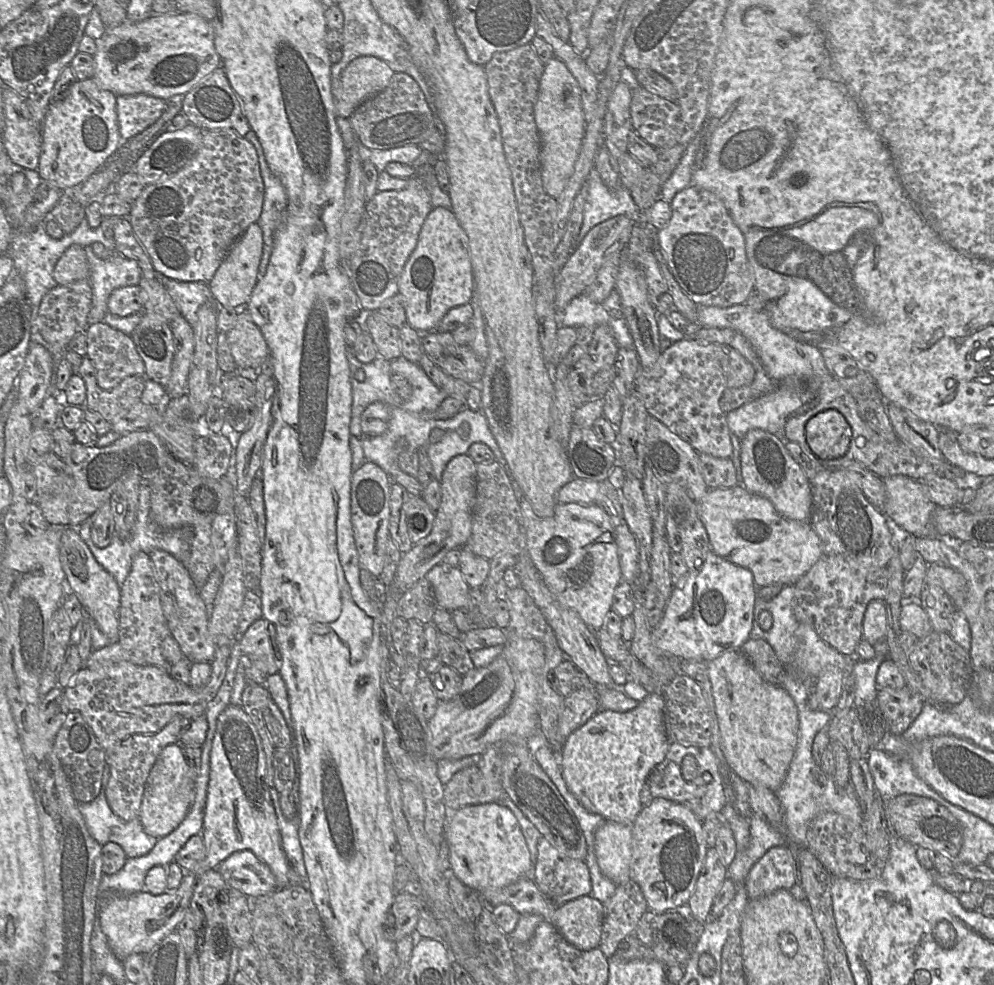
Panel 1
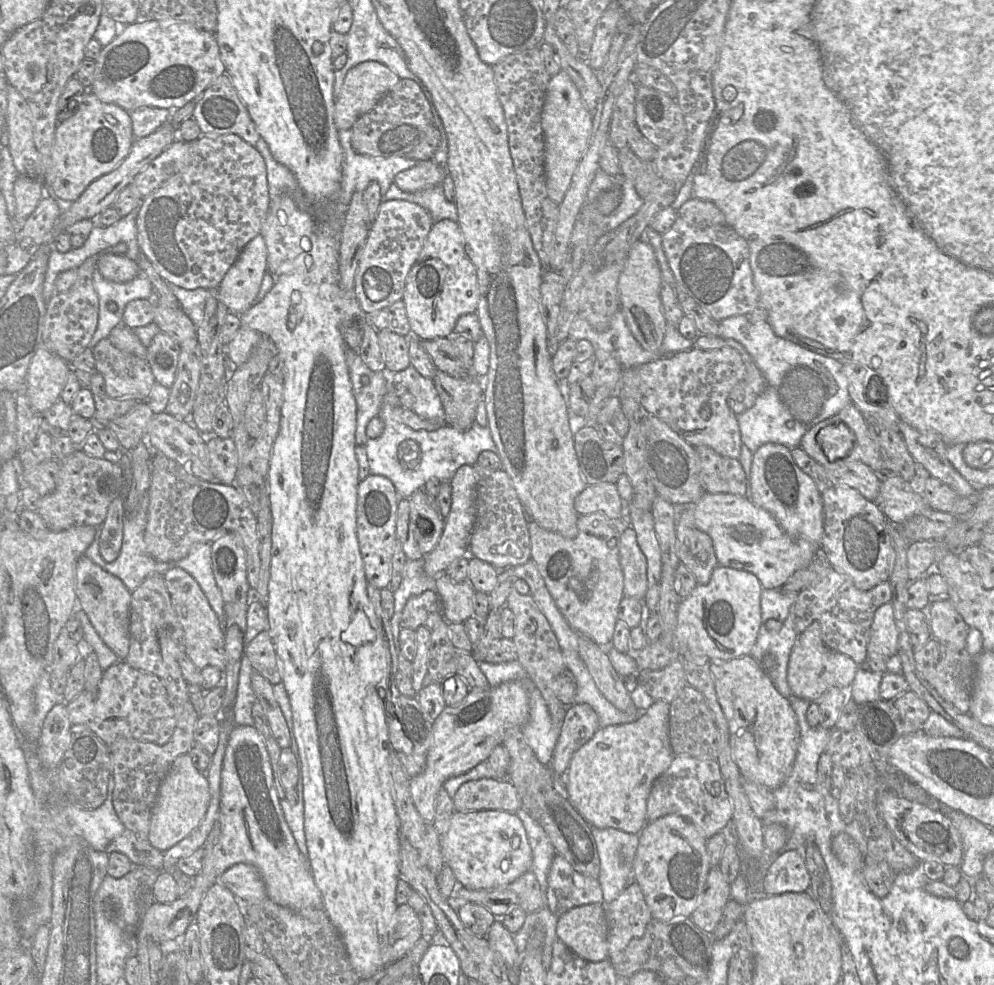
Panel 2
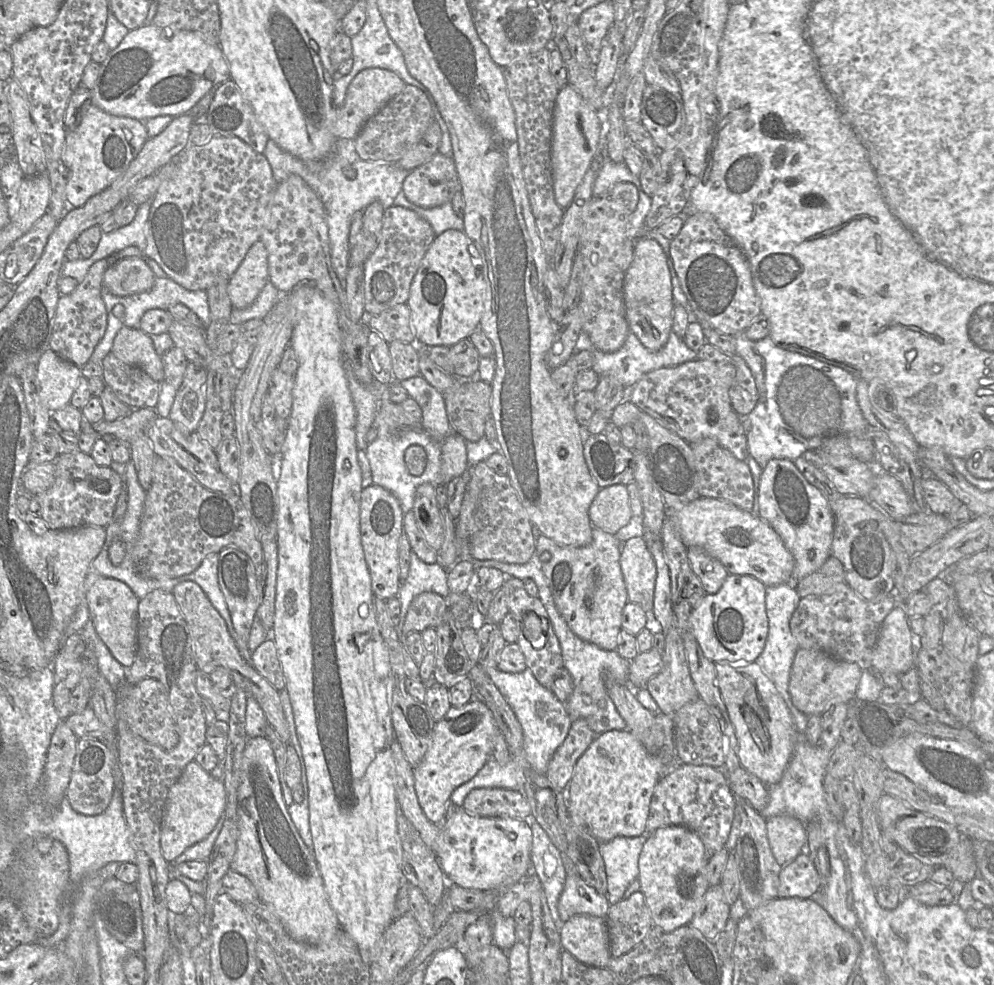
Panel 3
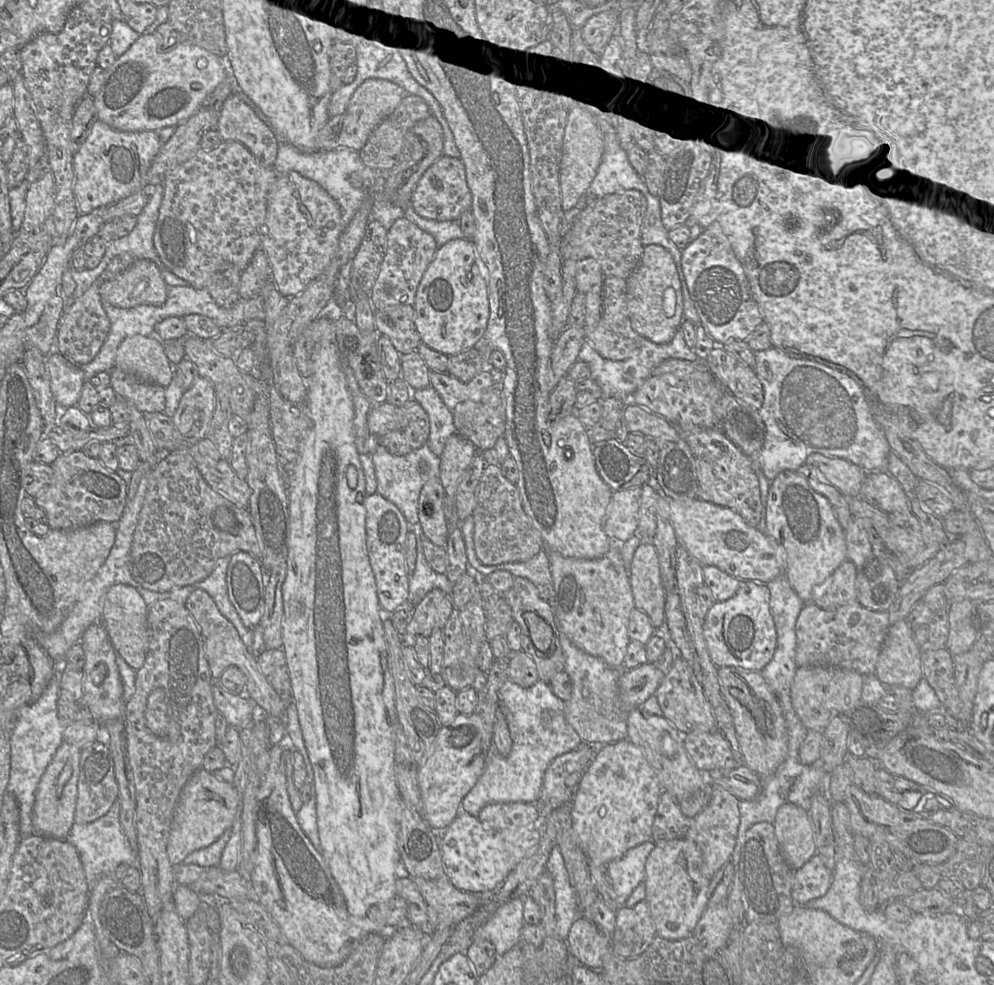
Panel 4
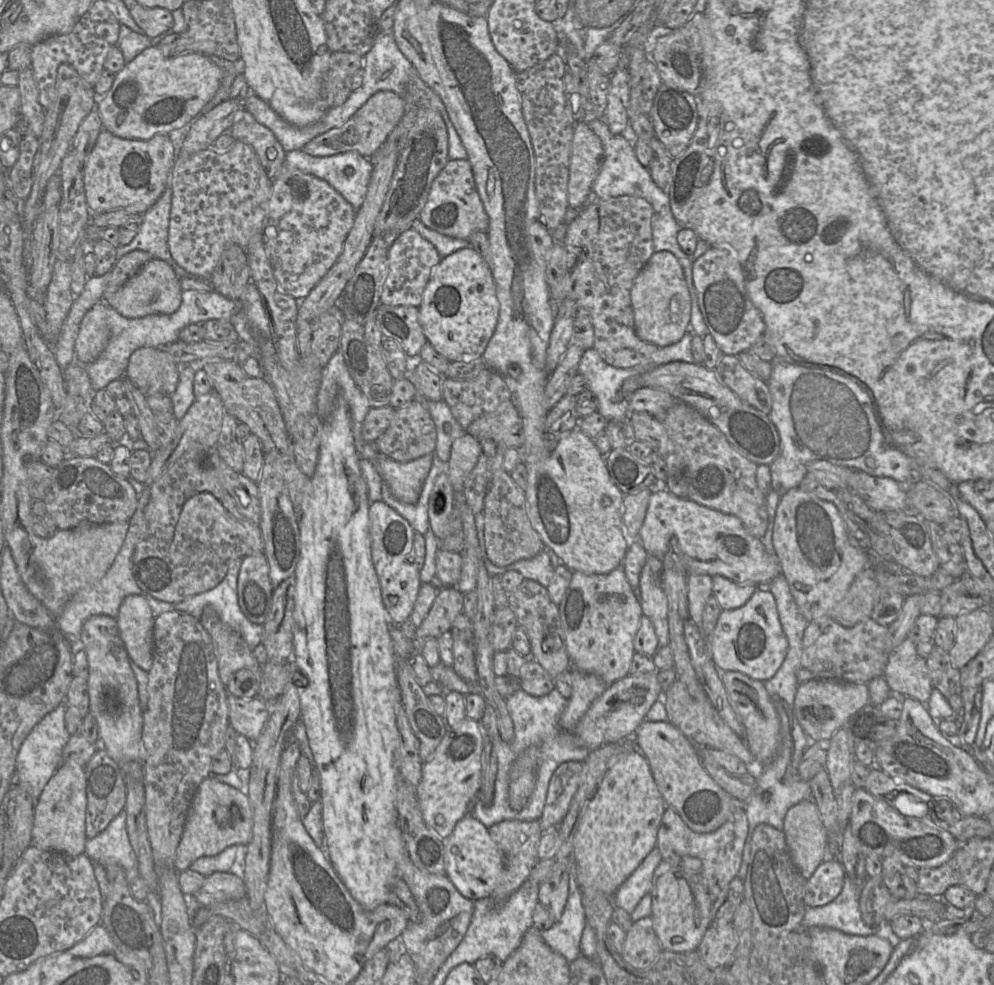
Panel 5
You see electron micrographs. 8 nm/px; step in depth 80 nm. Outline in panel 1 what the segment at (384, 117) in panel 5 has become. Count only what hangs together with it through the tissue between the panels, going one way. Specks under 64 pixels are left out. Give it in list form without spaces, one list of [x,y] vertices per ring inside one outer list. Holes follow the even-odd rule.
[[[377,57],[353,59],[341,74],[334,98],[336,116],[348,119],[362,103],[384,90],[393,74],[394,71]]]

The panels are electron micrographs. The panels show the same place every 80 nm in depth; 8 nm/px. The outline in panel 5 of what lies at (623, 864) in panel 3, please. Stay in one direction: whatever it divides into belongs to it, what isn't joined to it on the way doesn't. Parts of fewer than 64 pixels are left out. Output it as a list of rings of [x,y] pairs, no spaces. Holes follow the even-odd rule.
[[[656,846],[617,889],[614,894],[615,904],[631,915],[643,896],[650,894],[654,871],[662,860]]]

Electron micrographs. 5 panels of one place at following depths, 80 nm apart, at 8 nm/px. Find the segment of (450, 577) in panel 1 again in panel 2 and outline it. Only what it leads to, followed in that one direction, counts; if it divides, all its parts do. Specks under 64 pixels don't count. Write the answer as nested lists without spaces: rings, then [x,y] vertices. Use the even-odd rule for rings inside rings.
[[[445,574],[436,578],[437,594],[442,603],[442,615],[449,623],[463,624],[473,617],[474,588],[466,580],[453,582]]]

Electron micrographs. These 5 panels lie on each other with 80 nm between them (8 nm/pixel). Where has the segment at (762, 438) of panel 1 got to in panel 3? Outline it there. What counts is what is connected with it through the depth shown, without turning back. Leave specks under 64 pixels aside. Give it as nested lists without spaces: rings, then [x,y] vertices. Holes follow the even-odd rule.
[[[775,458],[768,461],[768,463],[762,468],[759,487],[757,493],[755,492],[755,501],[752,513],[759,515],[776,531],[776,533],[783,540],[787,549],[793,555],[795,564],[792,572],[791,581],[788,582],[791,583],[791,585],[793,585],[793,588],[795,588],[795,585],[799,580],[819,569],[823,565],[823,563],[831,556],[831,544],[834,531],[834,515],[832,509],[830,507],[828,500],[823,496],[823,494],[819,491],[819,489],[817,489],[815,486],[813,486],[811,483],[807,481],[807,479],[795,466],[793,461],[786,458]]]

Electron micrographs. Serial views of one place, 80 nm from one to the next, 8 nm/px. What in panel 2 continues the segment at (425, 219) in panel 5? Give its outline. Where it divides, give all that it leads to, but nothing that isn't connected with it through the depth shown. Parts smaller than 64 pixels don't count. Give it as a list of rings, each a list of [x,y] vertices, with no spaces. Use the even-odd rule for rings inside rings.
[[[431,159],[418,163],[399,172],[394,179],[396,185],[405,192],[419,192],[441,185],[448,174],[445,166],[441,166]]]

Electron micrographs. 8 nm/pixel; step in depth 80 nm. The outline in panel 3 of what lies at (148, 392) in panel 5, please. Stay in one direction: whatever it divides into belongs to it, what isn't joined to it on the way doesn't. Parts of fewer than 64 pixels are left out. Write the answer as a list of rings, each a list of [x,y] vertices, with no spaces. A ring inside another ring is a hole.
[[[122,327],[114,338],[112,353],[122,362],[141,368],[155,381],[163,382],[161,356],[155,350],[151,335],[146,332]]]

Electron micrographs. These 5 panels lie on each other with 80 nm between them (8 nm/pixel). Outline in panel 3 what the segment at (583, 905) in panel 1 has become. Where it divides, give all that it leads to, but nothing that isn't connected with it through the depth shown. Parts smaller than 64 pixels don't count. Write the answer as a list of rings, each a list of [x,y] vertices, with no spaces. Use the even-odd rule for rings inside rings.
[[[577,914],[560,923],[559,930],[564,950],[586,965],[607,967],[611,955],[605,919]]]

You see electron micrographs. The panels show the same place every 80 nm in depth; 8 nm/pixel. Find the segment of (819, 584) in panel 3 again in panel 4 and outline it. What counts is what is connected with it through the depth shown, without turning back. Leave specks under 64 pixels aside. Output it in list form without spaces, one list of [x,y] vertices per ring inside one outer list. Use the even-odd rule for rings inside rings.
[[[846,560],[814,588],[811,602],[825,610],[833,610],[856,600],[856,569]]]

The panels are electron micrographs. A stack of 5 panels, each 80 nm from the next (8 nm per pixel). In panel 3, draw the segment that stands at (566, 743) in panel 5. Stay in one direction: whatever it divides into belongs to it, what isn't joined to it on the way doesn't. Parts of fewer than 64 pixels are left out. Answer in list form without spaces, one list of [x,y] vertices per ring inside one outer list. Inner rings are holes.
[[[499,669],[486,671],[521,725],[527,761],[536,772],[546,774],[552,755],[563,743],[571,727],[572,720],[566,704],[560,702],[551,689],[542,686],[529,669],[521,673],[506,673]],[[492,757],[466,783],[457,787],[451,794],[451,802],[459,809],[468,793],[477,788],[503,788],[521,791],[524,783],[522,769],[512,760],[505,765],[498,764]]]

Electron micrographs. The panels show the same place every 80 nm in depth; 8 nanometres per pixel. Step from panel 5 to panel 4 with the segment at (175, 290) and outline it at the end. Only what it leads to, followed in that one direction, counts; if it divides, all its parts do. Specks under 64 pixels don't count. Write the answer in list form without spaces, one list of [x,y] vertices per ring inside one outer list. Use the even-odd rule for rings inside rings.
[[[138,259],[114,279],[104,281],[100,295],[119,308],[161,305],[167,299],[167,287],[154,262]]]

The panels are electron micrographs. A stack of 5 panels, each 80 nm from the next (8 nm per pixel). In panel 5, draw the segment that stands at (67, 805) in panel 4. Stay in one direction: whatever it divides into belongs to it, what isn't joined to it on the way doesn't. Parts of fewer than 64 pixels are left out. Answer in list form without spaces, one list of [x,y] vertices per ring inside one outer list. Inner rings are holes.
[[[74,762],[61,763],[36,801],[31,845],[40,850],[79,856],[85,852],[86,833],[86,778],[84,767]]]

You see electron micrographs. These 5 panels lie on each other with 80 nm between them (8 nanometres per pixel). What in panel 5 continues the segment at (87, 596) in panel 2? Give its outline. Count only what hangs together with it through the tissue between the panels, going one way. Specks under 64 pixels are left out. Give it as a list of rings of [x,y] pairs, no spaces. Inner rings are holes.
[[[140,595],[126,596],[116,621],[130,661],[149,671],[153,662],[154,617],[146,599]]]

